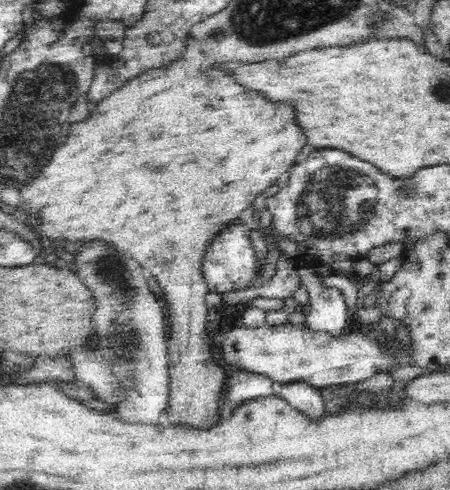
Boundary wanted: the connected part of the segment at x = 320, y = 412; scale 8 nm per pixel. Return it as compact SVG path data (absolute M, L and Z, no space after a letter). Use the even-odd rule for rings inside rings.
M294 383L283 385L281 390L284 401L296 409L302 417L308 418L310 422L320 422L324 418L324 402L316 387Z

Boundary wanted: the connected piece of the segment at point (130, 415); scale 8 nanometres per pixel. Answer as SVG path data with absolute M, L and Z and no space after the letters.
M90 241L90 244L83 244L83 248L80 248L76 255L76 273L90 290L90 297L94 298L94 308L90 314L92 336L86 340L86 344L70 348L66 354L75 374L71 382L74 382L78 389L88 390L92 400L120 406L110 412L118 422L136 422L158 428L162 414L165 416L166 408L170 406L168 338L163 321L164 310L158 302L159 296L148 287L148 273L139 262L128 258L124 253L116 253L112 248L104 246L104 242Z

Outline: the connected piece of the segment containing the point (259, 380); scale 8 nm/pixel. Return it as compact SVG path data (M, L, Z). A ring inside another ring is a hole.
M234 372L225 379L222 397L228 402L231 414L246 402L254 402L258 398L272 396L272 381L260 375Z

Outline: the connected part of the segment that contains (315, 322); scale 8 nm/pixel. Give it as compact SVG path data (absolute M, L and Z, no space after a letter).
M306 272L306 274L300 274L300 276L302 277L303 284L306 285L306 290L310 292L304 326L313 332L328 335L329 338L338 338L340 335L344 335L349 330L349 317L341 292L335 287L324 287L316 274L308 276L308 272Z

